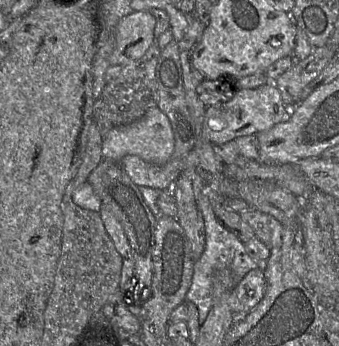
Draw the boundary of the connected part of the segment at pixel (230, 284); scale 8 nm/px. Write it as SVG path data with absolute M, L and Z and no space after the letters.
M205 184L204 190L199 197L199 209L202 213L204 220L205 229L205 248L199 260L194 262L193 265L193 276L191 281L191 286L186 294L186 301L192 302L196 305L198 309L198 322L201 326L211 310L214 301L219 298L226 291L233 291L233 289L239 284L239 282L253 269L260 267L260 265L255 262L248 255L245 249L245 245L235 236L231 231L229 231L219 220L216 218L211 199L206 192Z

